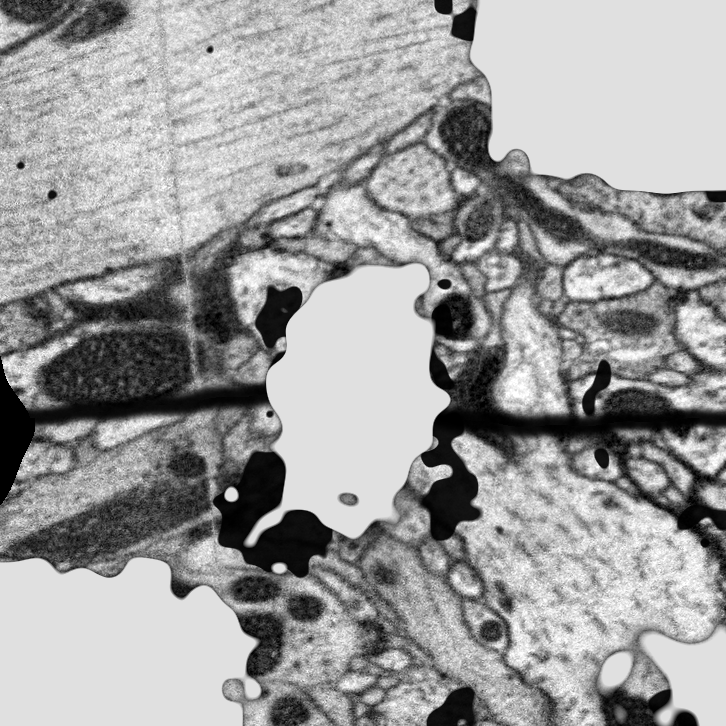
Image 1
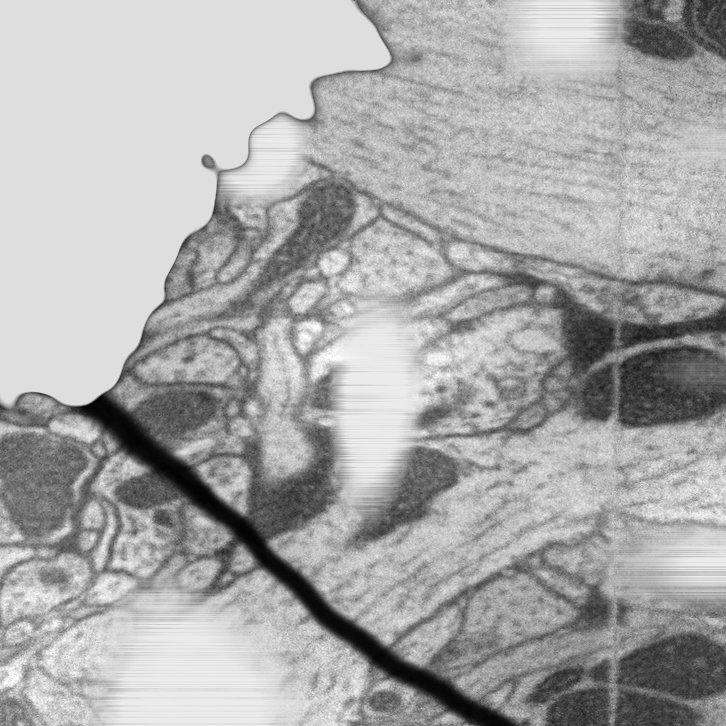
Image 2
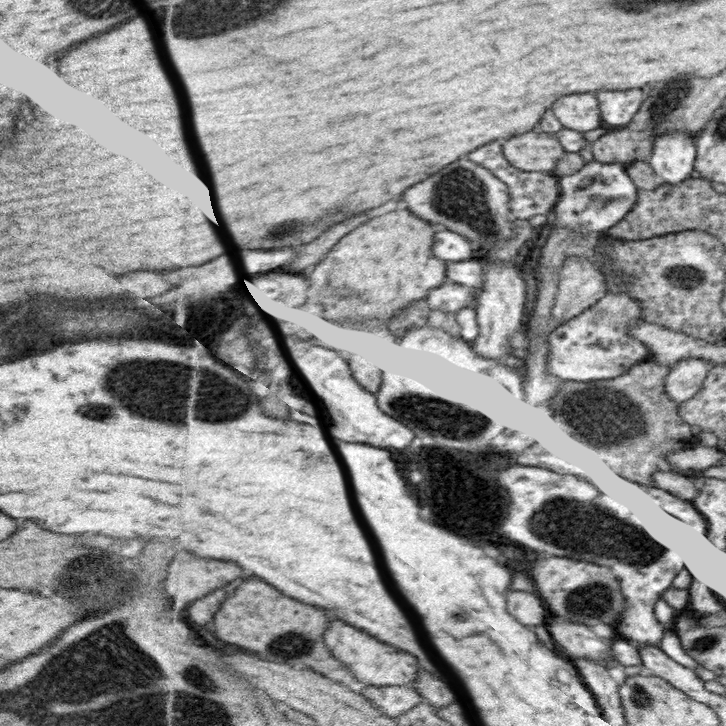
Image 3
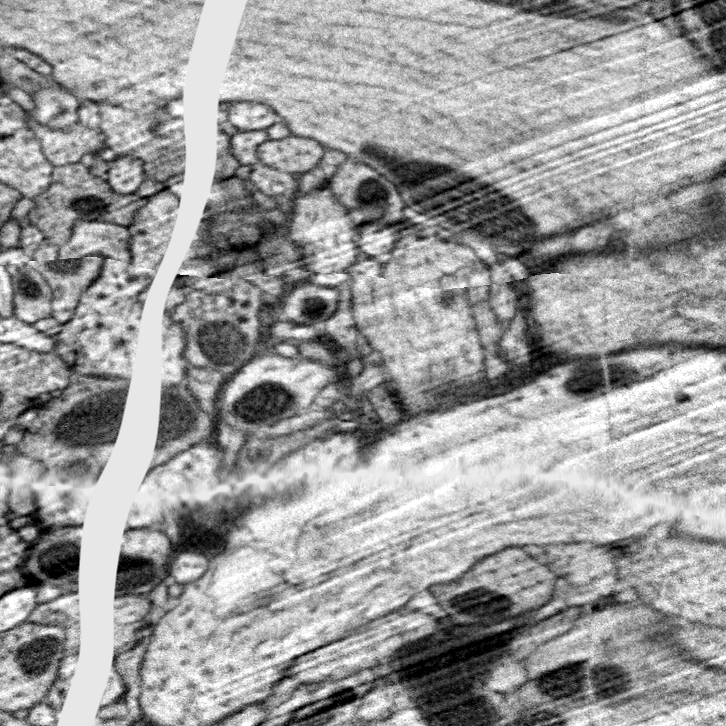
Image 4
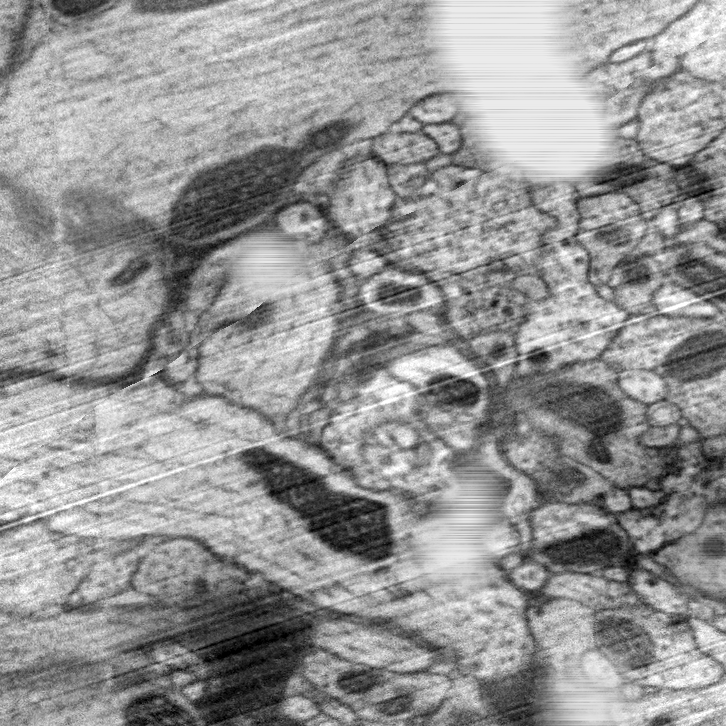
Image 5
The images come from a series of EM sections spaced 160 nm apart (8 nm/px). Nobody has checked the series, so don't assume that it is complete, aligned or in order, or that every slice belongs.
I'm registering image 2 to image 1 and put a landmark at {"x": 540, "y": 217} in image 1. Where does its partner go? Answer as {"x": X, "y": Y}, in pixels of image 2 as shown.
{"x": 256, "y": 293}

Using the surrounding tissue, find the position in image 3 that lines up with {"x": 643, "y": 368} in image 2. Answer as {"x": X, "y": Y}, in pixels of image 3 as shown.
{"x": 169, "y": 372}

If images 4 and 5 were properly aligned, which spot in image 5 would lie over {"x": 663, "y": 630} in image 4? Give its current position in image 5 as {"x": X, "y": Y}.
{"x": 35, "y": 630}

